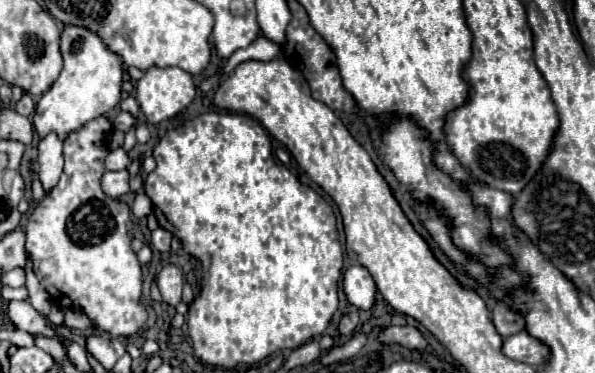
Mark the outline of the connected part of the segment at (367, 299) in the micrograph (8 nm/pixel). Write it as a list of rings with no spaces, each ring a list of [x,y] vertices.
[[[354,264],[354,266],[346,268],[342,288],[344,288],[344,294],[346,294],[348,302],[354,304],[356,308],[368,310],[368,308],[374,306],[376,284],[374,284],[370,272],[364,266]]]

